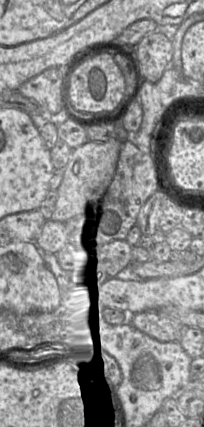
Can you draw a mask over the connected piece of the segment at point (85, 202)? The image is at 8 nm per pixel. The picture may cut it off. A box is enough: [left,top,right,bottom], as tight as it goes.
[51,138,122,223]

